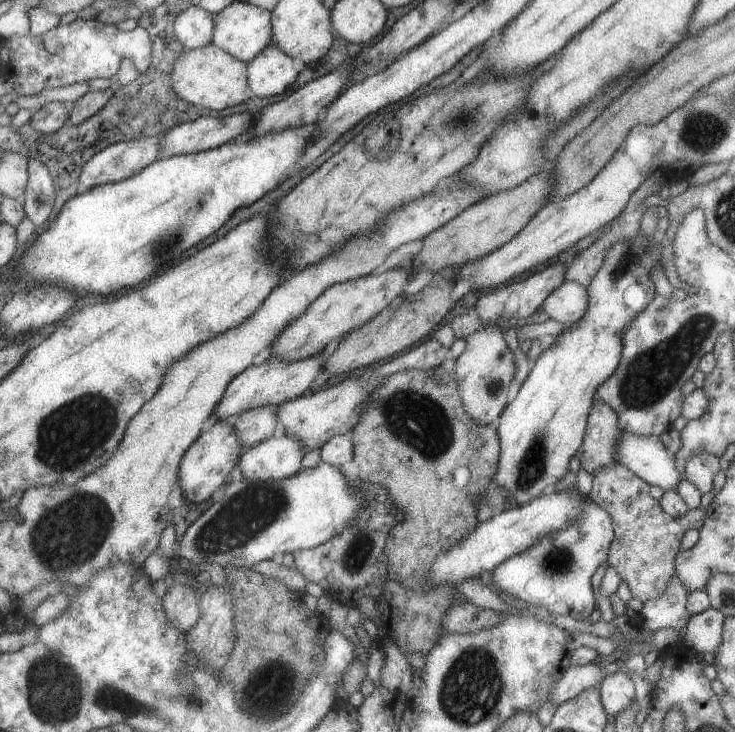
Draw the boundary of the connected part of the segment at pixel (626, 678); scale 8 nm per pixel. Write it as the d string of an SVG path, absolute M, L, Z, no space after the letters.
M624 670L606 673L598 684L600 701L609 716L615 716L625 708L633 699L633 684L630 675Z

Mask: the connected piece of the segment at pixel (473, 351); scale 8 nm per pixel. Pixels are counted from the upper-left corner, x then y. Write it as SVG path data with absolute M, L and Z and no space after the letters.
M489 324L486 329L475 331L464 339L464 351L456 358L454 374L459 384L460 404L477 425L497 426L499 414L507 404L507 386L513 378L515 364L505 340L501 338L501 324Z

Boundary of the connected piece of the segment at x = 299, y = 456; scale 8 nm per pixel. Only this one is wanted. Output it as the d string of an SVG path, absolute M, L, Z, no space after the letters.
M281 431L243 454L242 472L252 481L283 480L303 470L305 455L304 444Z

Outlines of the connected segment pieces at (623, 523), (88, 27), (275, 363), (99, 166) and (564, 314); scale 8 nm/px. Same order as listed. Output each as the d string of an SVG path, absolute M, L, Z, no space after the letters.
M611 463L598 468L592 476L592 485L587 498L610 516L614 532L607 564L613 567L621 582L629 587L632 598L643 604L664 593L668 582L675 576L675 557L680 551L683 533L700 529L707 508L711 508L713 492L700 496L700 505L679 518L671 518L649 495L649 485L636 474L619 463Z
M88 14L81 15L72 23L61 24L53 27L39 36L20 36L9 38L9 62L5 66L5 74L9 80L15 82L17 92L21 97L34 97L46 89L54 89L89 82L95 78L111 78L115 76L125 63L123 60L131 60L132 68L137 68L139 73L146 73L153 64L153 39L146 28L138 26L132 31L121 30L117 24L104 24L99 20L91 18Z
M312 356L302 361L287 362L279 358L263 357L257 364L244 370L229 384L214 414L217 420L232 420L241 413L259 407L278 407L288 400L303 396L311 381L323 371L323 356Z
M162 136L133 139L108 146L87 161L80 174L80 181L92 189L139 174L159 159Z
M564 280L543 300L541 309L548 314L549 319L573 325L585 314L587 305L586 287L575 281Z

